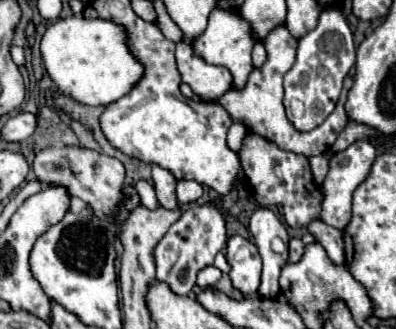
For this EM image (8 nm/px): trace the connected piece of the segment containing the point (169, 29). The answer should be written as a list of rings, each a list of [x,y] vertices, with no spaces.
[[[156,1],[156,3],[154,3],[154,9],[156,9],[156,15],[158,15],[156,25],[158,25],[160,31],[164,33],[164,37],[168,37],[170,41],[178,43],[178,41],[182,39],[182,33],[180,33],[180,29],[178,29],[178,25],[176,25],[176,23],[170,19],[170,15],[166,13],[164,3],[162,3],[162,1]]]

